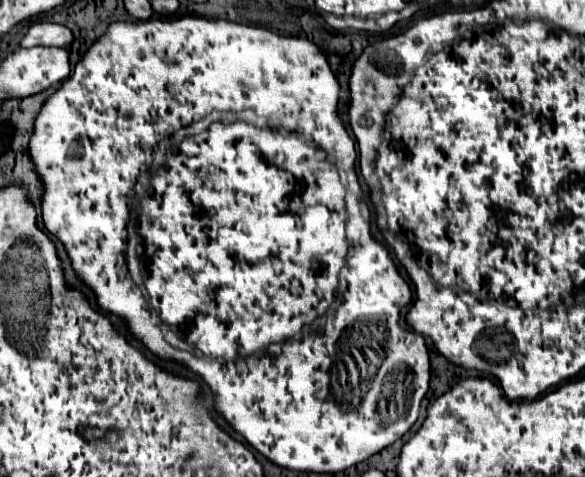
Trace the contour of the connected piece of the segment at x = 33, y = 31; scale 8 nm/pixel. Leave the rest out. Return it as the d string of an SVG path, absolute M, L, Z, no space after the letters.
M33 22L17 46L19 48L67 46L71 42L73 42L73 36L69 28L61 24L53 24L53 22Z

